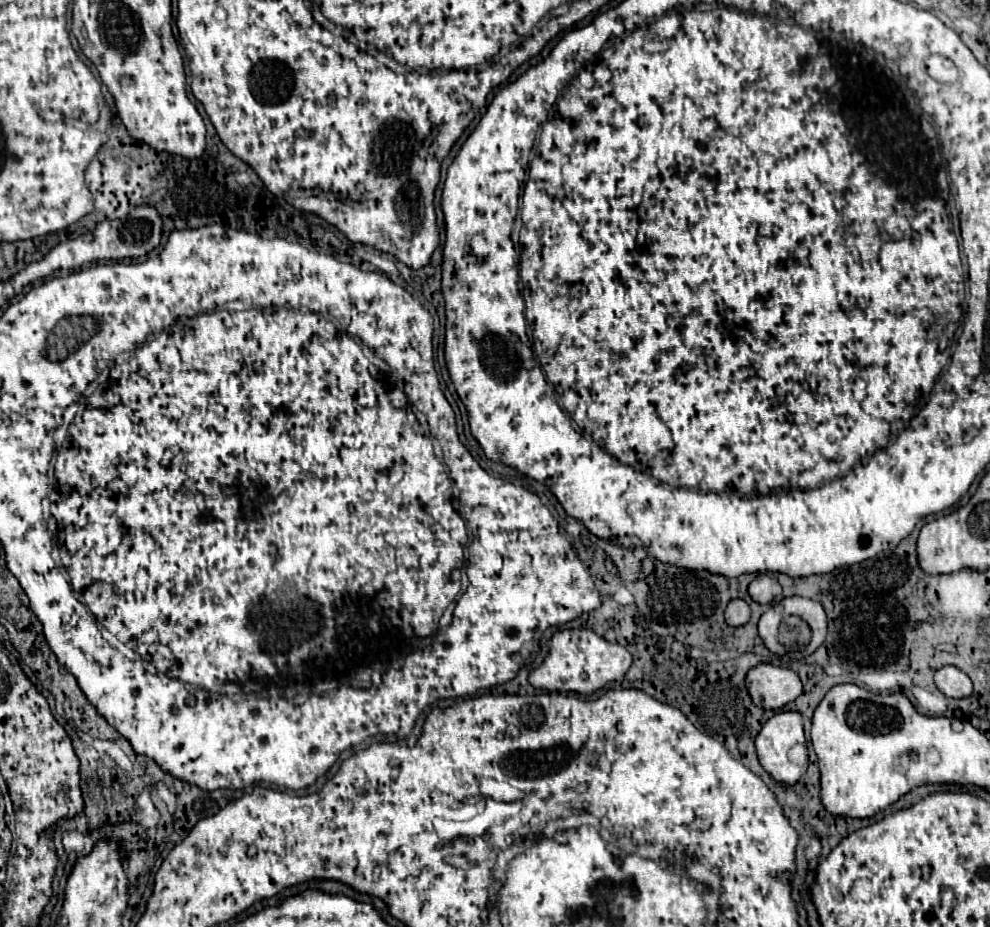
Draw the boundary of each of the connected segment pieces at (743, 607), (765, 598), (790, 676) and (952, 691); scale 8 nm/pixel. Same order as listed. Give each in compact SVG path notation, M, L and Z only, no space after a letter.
M732 599L726 607L726 623L732 627L740 627L748 623L750 619L750 607L744 599Z
M760 573L760 575L750 583L748 593L750 593L750 597L752 597L754 601L758 601L758 603L774 603L774 601L782 595L782 587L780 587L780 583L778 583L774 577L770 577L770 575L766 575L766 573Z
M760 663L746 675L746 687L752 701L764 709L780 709L802 693L800 677L788 667Z
M946 665L938 669L934 675L934 681L936 681L936 687L944 695L954 697L954 699L962 699L972 693L972 679L954 665Z

